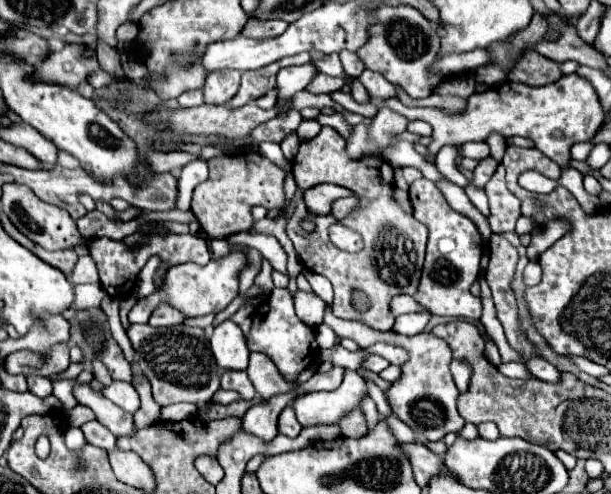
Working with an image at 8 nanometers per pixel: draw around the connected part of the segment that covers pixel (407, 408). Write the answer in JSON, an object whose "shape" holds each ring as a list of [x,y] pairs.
{"shape":[[[330,309],[324,315],[324,323],[330,325],[338,337],[348,337],[354,343],[358,343],[360,347],[370,347],[378,341],[386,341],[386,343],[396,343],[410,353],[408,363],[402,367],[402,377],[398,381],[394,381],[392,387],[388,389],[388,401],[390,401],[394,415],[400,421],[404,421],[414,433],[422,435],[420,439],[430,439],[430,441],[442,439],[446,433],[454,431],[456,427],[464,427],[464,419],[460,419],[460,415],[456,411],[458,389],[456,389],[452,373],[448,369],[450,361],[452,361],[452,351],[444,343],[444,339],[436,339],[436,335],[426,333],[426,331],[418,333],[414,337],[398,335],[394,331],[386,331],[386,333],[372,331],[370,327],[364,327],[362,323],[336,319]]]}

